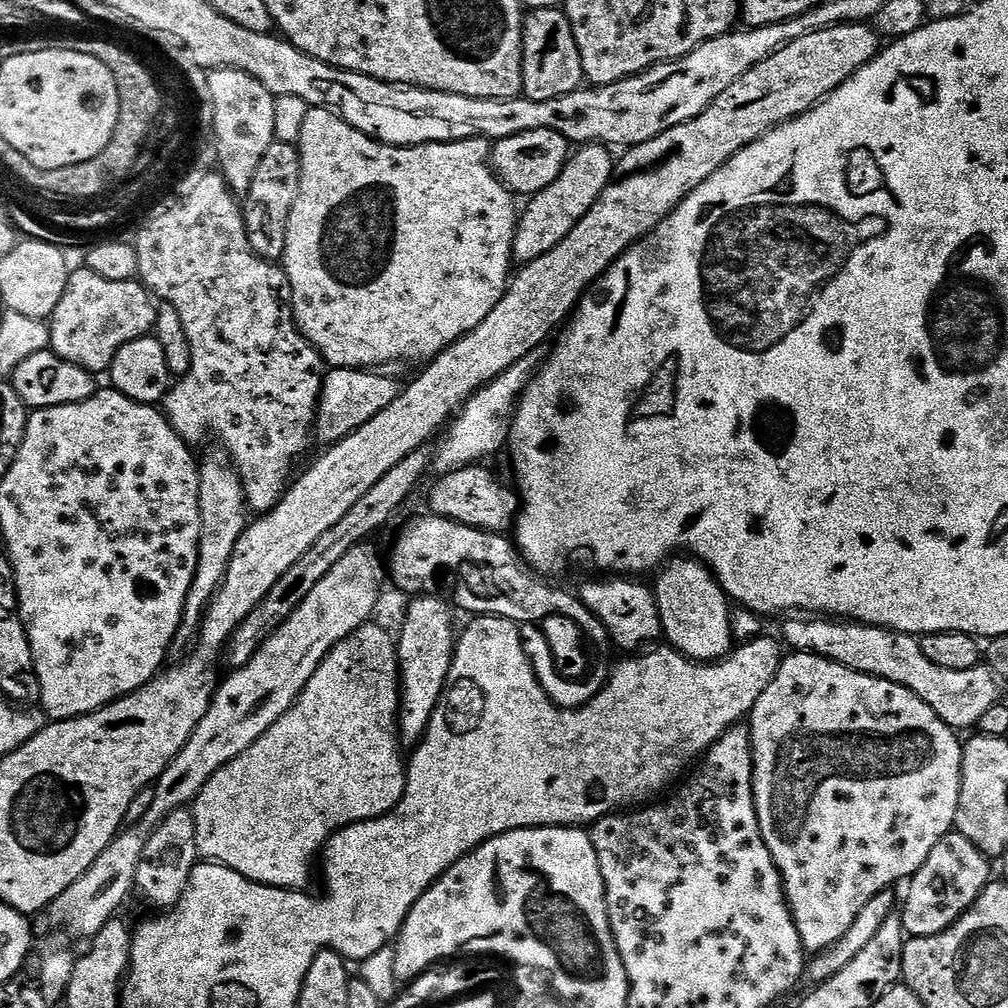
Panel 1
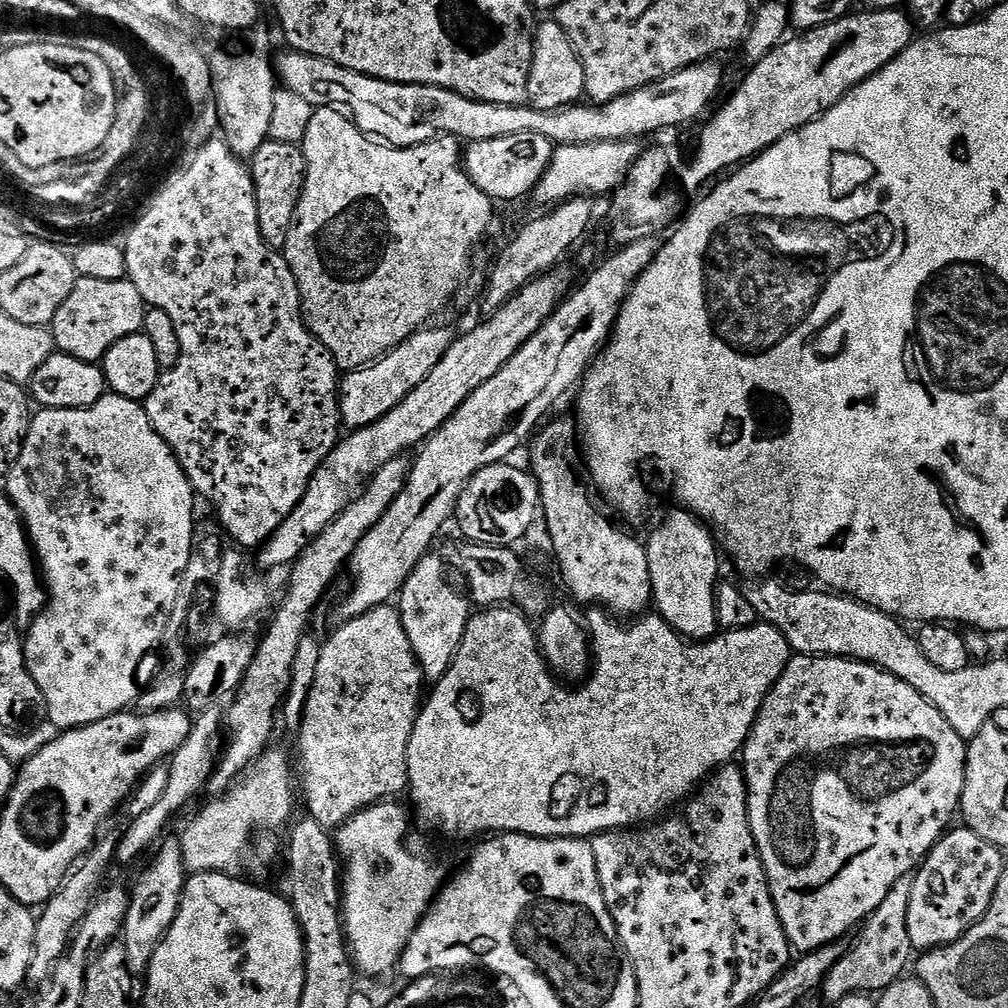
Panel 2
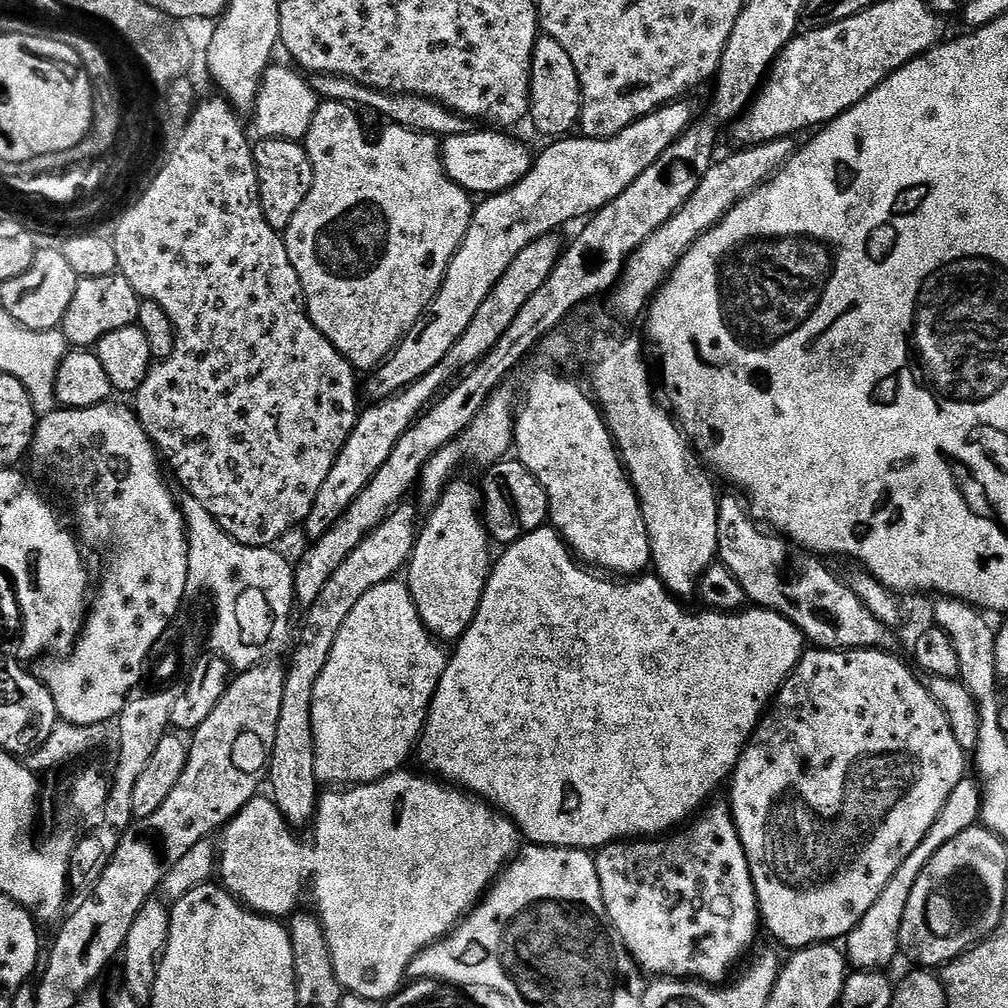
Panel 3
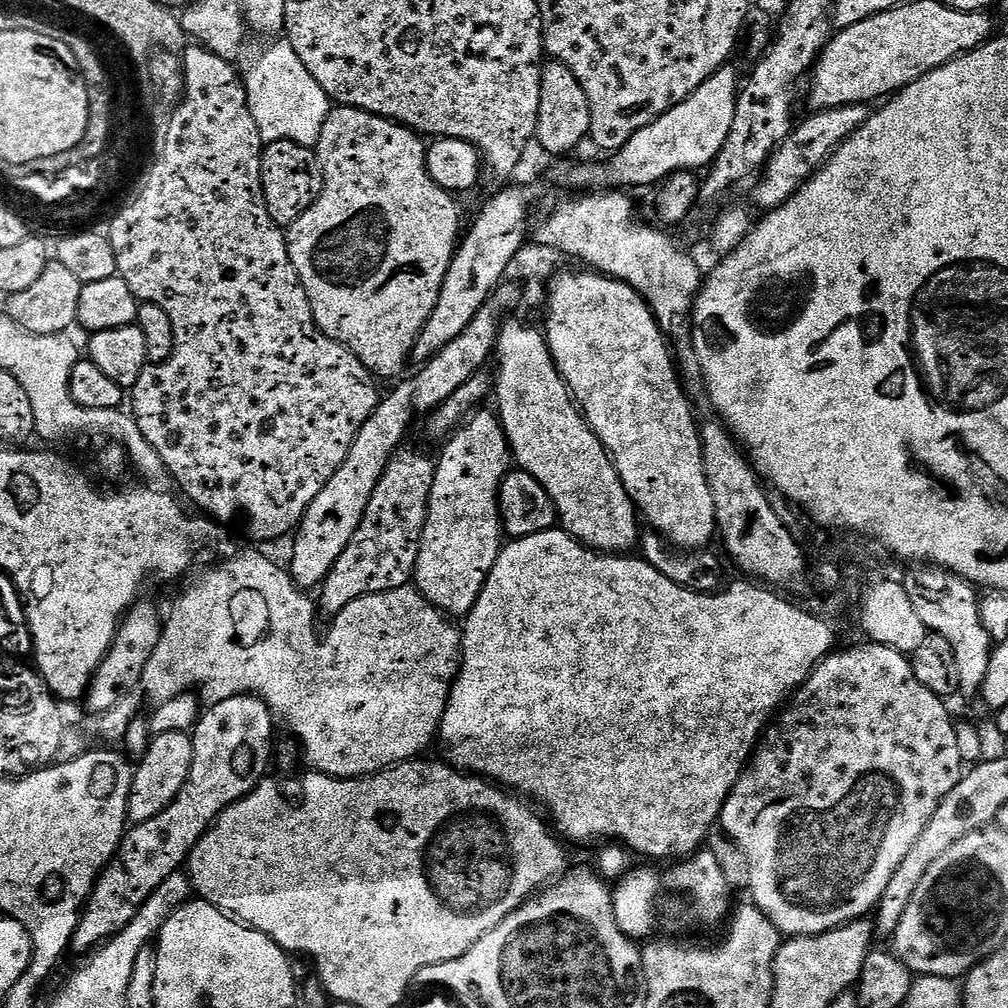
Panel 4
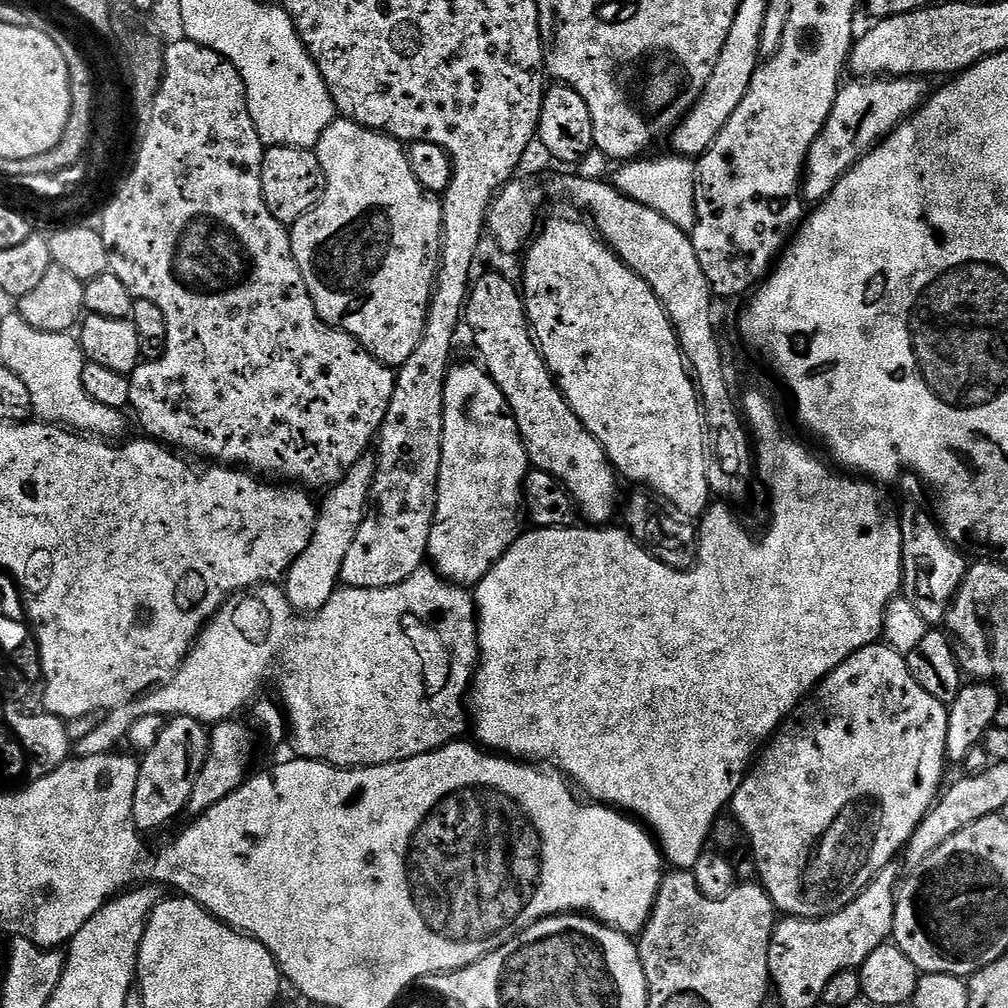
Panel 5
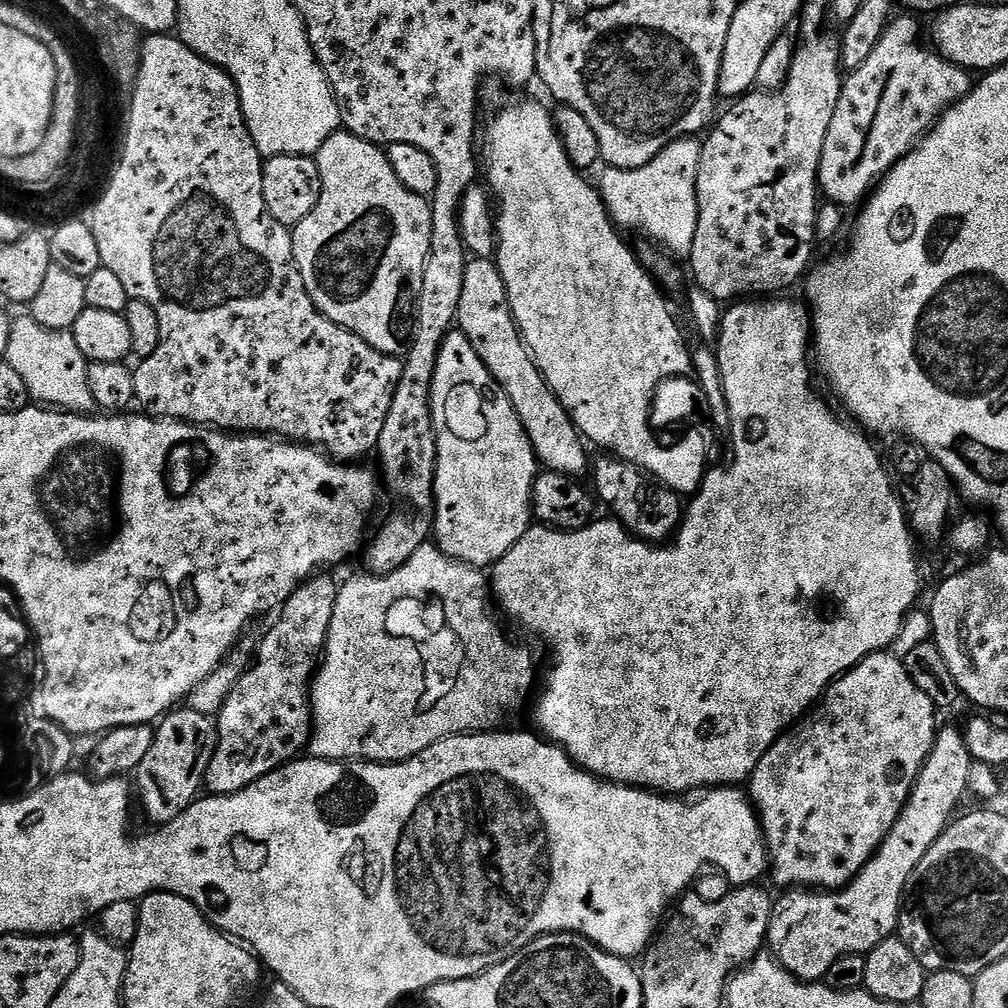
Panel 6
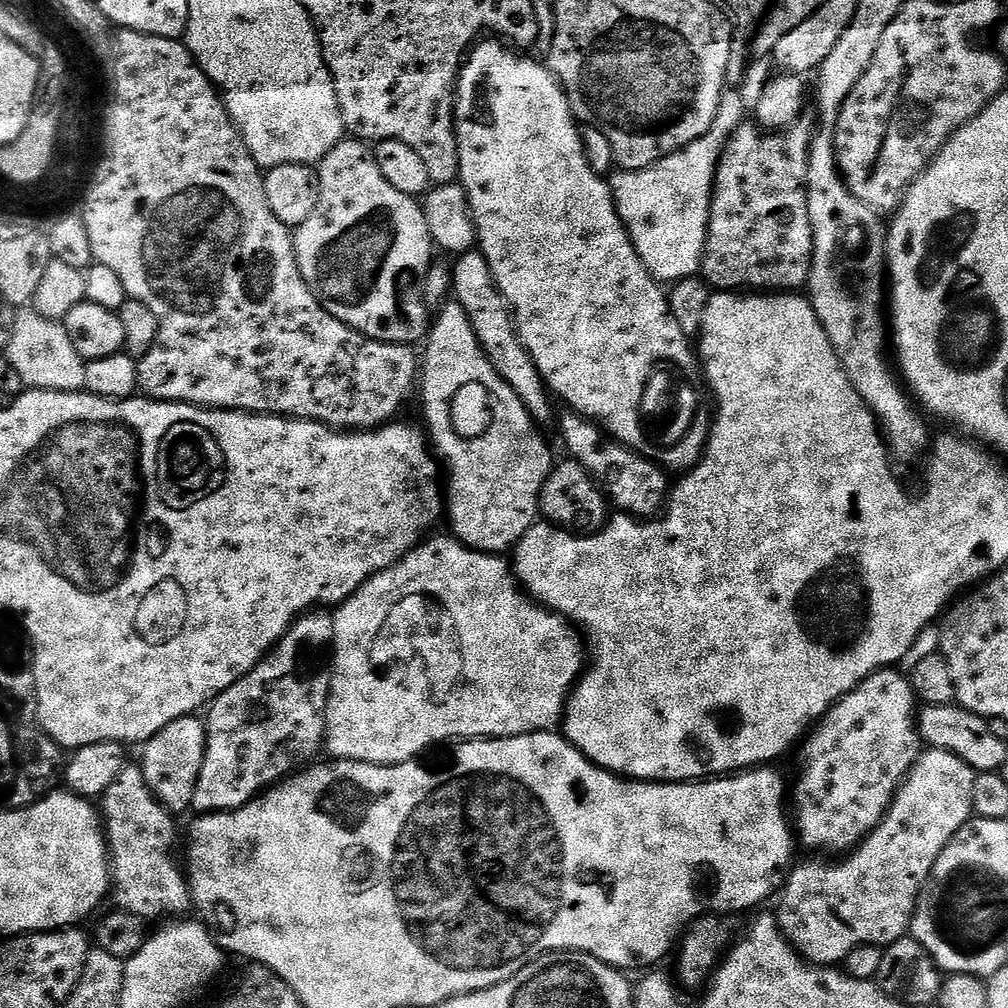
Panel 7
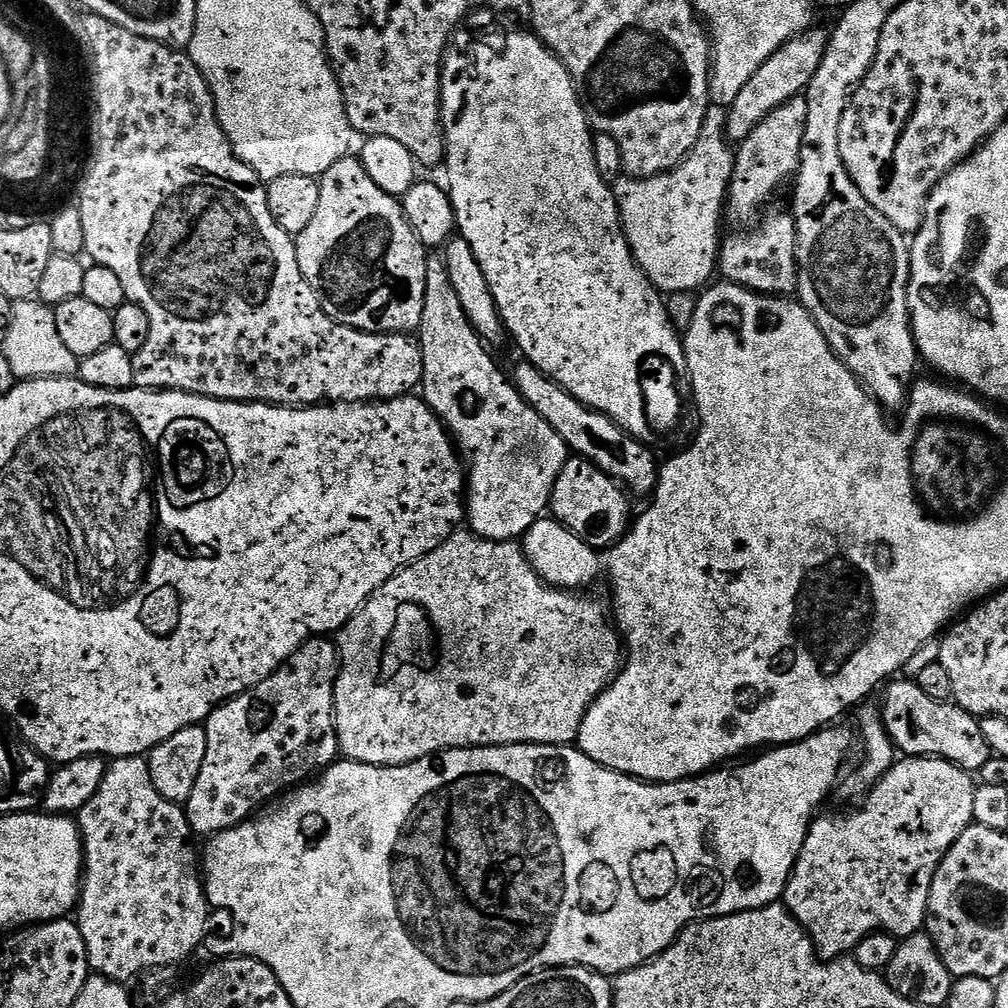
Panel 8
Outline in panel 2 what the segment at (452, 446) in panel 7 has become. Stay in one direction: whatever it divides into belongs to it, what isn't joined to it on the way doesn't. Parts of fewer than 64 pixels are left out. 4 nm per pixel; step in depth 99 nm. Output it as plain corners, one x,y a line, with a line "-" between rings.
435,554
422,557
400,588
398,611
425,681
441,680
458,654
470,615
469,597
461,592
448,581
448,572

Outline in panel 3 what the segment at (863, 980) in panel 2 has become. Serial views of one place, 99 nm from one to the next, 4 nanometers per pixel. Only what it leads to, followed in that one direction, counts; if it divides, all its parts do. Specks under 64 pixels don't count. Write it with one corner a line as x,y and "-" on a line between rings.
965,778
962,782
958,782
958,786
954,786
950,798
946,798
946,806
942,806
942,814
938,814
938,818
934,822
934,826
930,826
926,838
922,838
922,842
918,842
917,848
911,852
910,858
906,858
906,862
902,862
902,866
898,866
898,870
894,870
894,878
890,878
890,882
886,882
886,890
882,890
882,894
878,894
874,906
870,906
870,910
866,910
866,914
862,914
862,922
858,922
858,926
854,926
852,933
847,936
846,956
855,971
875,972
887,969
889,967
887,964
894,963
896,956
901,955
902,914
906,914
906,902
910,902
910,890
914,890
914,882
918,882
918,878
922,874
922,870
926,870
930,858
934,858
934,854
938,854
938,850
942,850
942,846
946,846
946,842
958,838
958,834
962,834
966,830
977,827
980,819
981,799
982,788
975,779

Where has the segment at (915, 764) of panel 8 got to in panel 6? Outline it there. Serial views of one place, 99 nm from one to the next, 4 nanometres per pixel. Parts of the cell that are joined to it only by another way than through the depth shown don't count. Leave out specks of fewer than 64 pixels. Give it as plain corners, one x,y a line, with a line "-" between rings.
941,727
936,733
936,747
922,766
916,786
912,789
912,797
904,805
892,833
882,842
879,852
858,873
856,879
848,887
839,890
788,890
783,893
784,897
773,907
766,944
771,955
779,960
786,971
794,974
801,982
823,981
830,966
834,966
840,956
867,954
874,946
878,946
878,942
889,939
899,929
900,909
917,866
922,858
926,858
930,846
934,846
934,842
938,842
938,838
948,829
957,815
956,807
963,802
964,796
969,795
967,783
972,763
973,758
968,752
963,731
959,727

